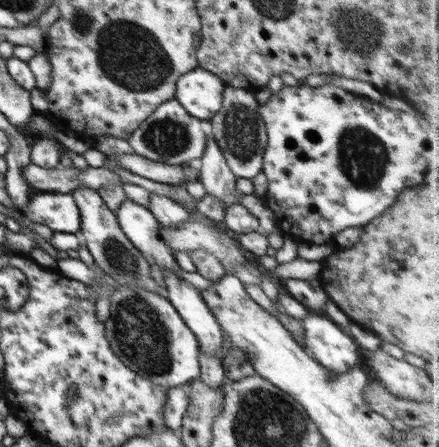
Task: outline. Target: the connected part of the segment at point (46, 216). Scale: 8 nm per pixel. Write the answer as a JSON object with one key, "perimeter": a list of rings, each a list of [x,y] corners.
{"perimeter":[[[42,192],[30,198],[22,214],[33,222],[49,226],[51,231],[78,234],[80,211],[72,194]]]}

